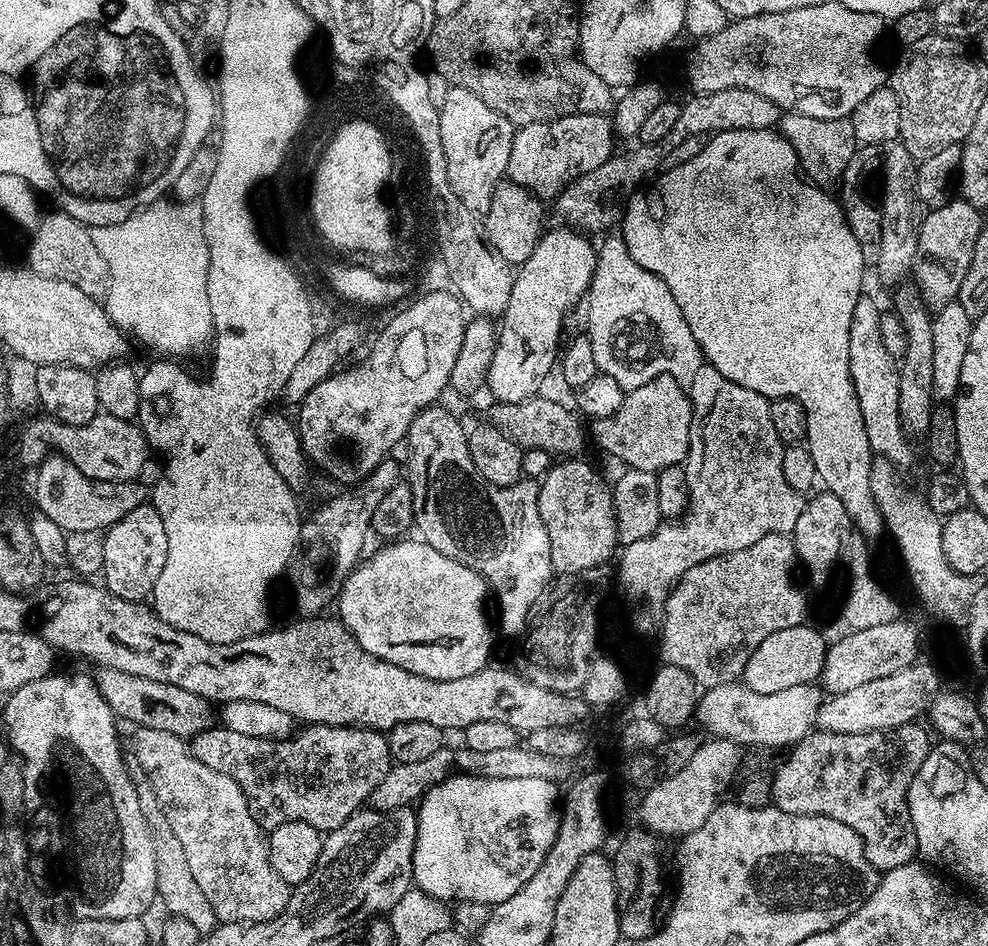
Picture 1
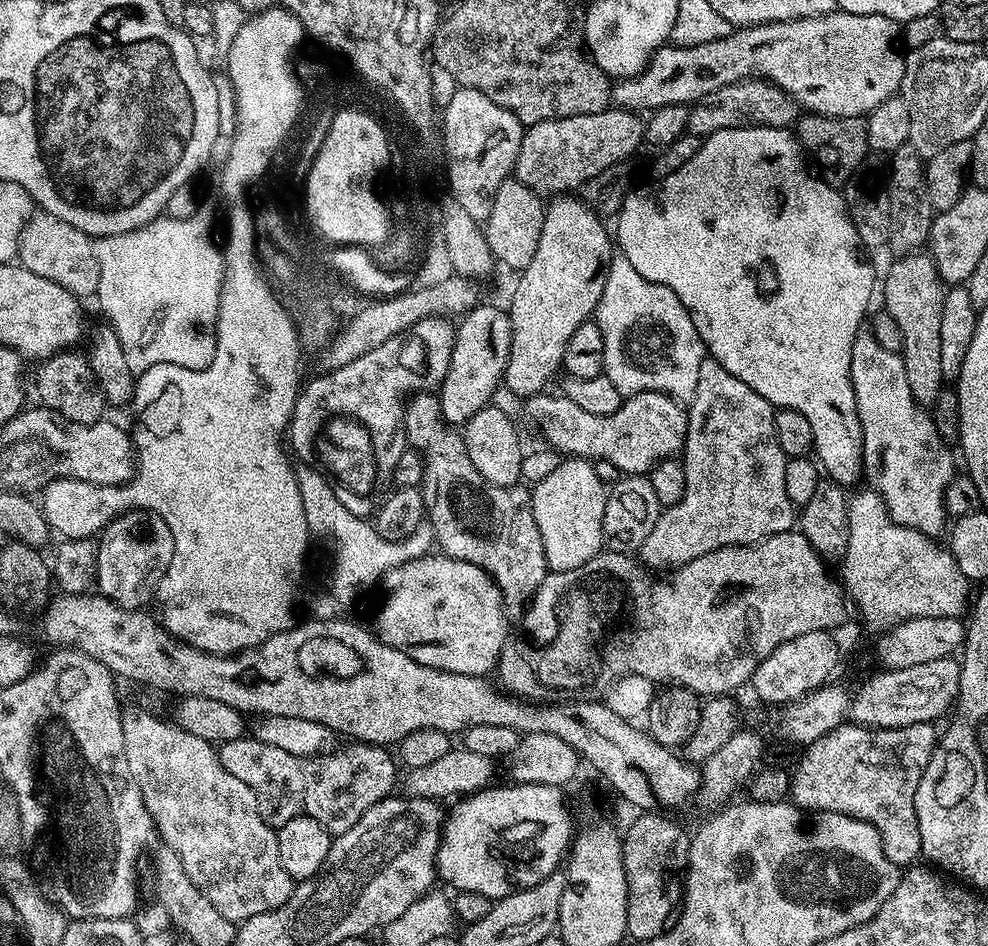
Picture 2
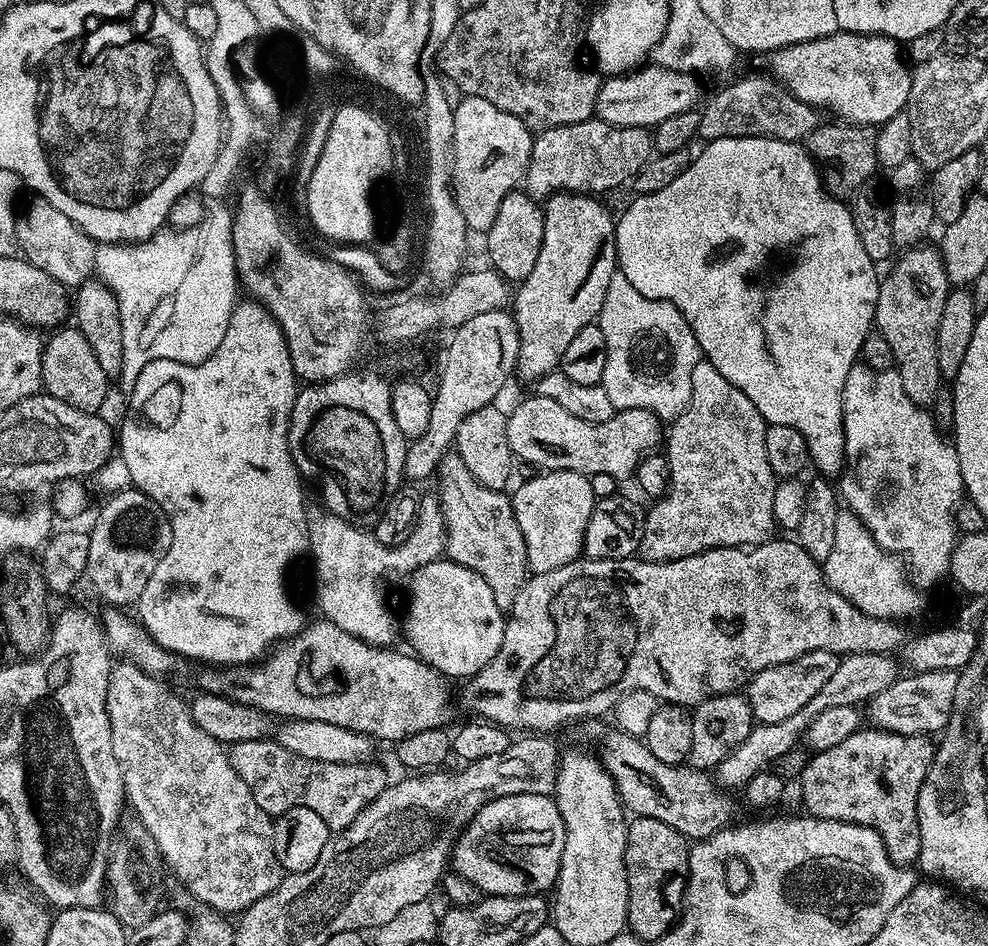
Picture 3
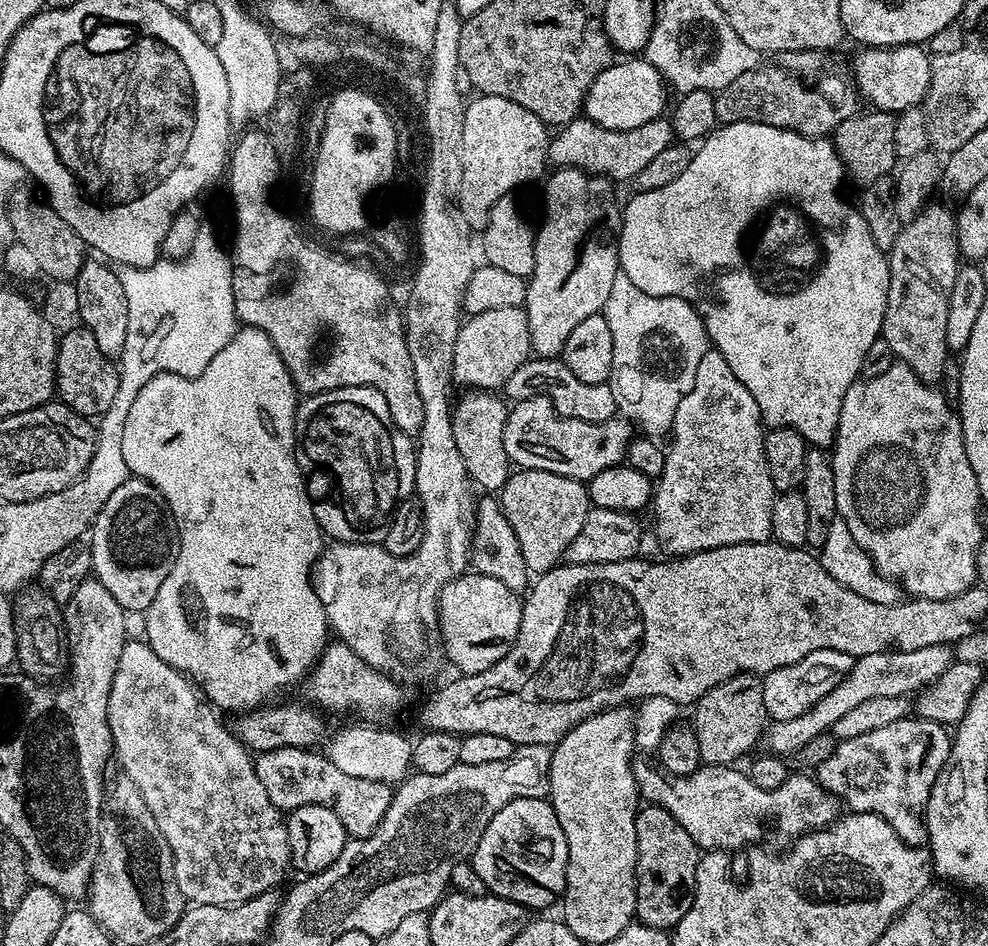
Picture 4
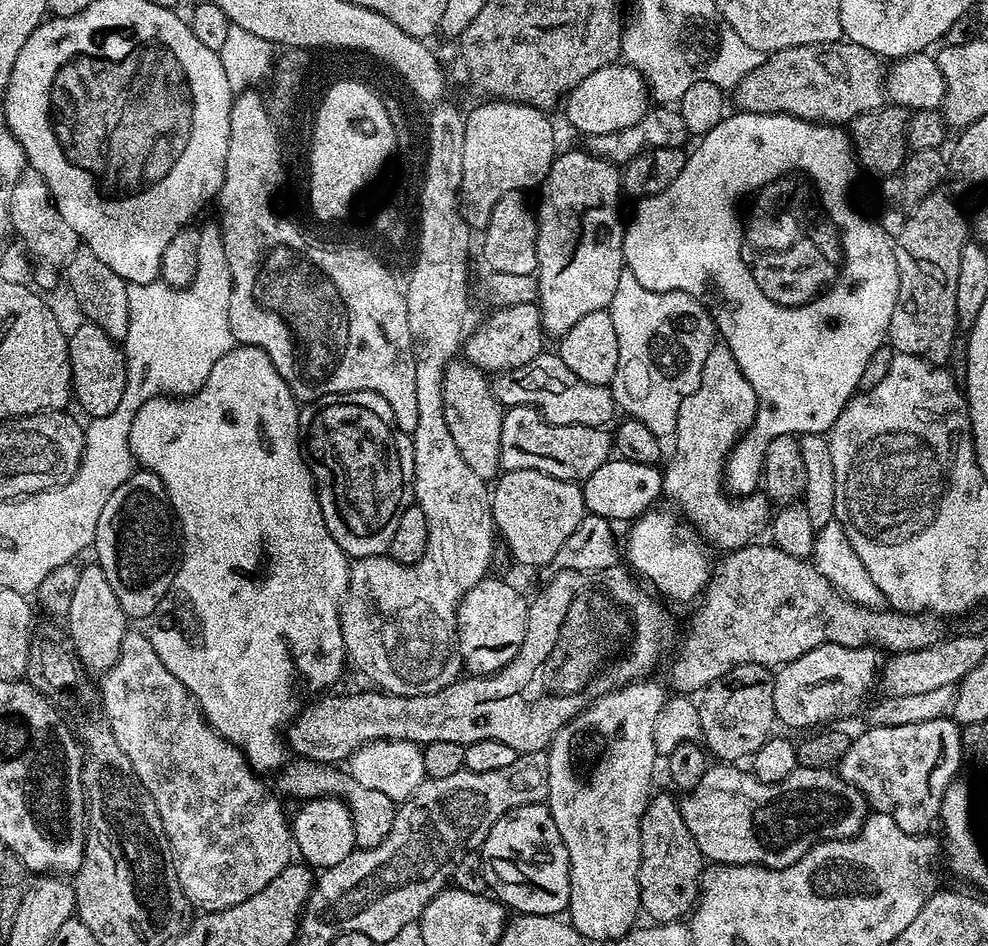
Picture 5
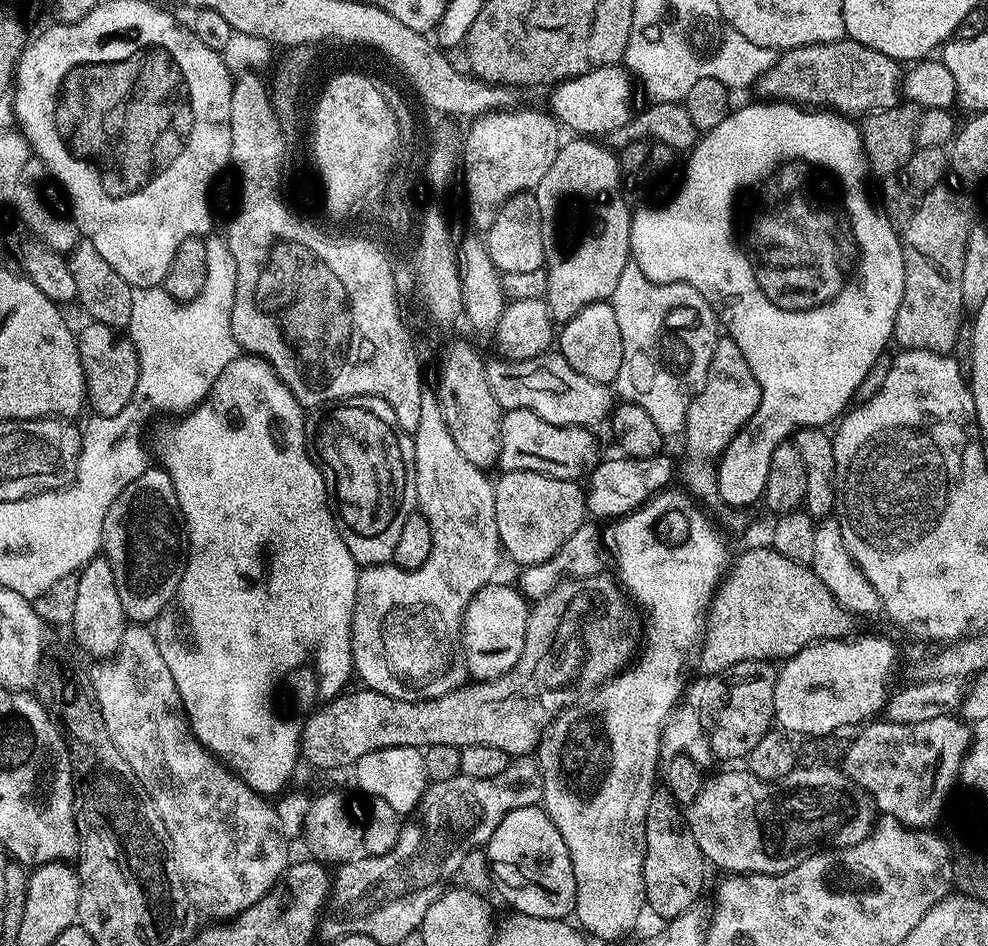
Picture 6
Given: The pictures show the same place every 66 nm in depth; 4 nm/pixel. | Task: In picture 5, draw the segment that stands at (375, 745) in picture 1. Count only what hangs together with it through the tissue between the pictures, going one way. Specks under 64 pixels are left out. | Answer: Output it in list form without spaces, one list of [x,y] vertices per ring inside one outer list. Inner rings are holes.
[[[296,758],[293,761],[293,764],[292,761],[285,763],[284,767],[275,773],[274,779],[276,779],[277,788],[275,791],[281,797],[289,796],[290,799],[296,800],[295,802],[307,802],[320,800],[323,796],[334,796],[336,799],[344,801],[352,815],[356,842],[361,848],[378,846],[386,838],[386,834],[390,834],[396,817],[397,801],[386,798],[386,794],[382,794],[382,790],[369,790],[359,782],[354,782],[354,778],[339,767],[331,764],[319,764],[303,758]]]

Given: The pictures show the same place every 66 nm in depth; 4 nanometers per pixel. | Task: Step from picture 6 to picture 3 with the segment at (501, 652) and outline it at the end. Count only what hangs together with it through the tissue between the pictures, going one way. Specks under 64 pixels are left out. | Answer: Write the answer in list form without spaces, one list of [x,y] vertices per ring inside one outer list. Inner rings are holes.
[[[447,558],[421,568],[412,582],[408,617],[402,620],[402,632],[408,635],[411,651],[446,677],[479,674],[496,657],[504,641],[506,612],[496,601],[496,589],[474,570]]]

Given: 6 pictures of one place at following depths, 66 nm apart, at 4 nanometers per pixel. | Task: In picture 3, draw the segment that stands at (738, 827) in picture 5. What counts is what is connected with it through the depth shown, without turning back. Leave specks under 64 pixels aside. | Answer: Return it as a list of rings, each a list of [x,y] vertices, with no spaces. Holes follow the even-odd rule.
[[[588,718],[579,725],[580,736],[600,744],[599,757],[620,791],[625,809],[637,816],[659,818],[666,826],[674,826],[689,841],[705,840],[719,828],[733,823],[731,791],[718,783],[711,771],[704,771],[687,763],[667,764],[654,756],[652,749],[639,736],[632,736],[620,726],[607,728],[600,718]]]

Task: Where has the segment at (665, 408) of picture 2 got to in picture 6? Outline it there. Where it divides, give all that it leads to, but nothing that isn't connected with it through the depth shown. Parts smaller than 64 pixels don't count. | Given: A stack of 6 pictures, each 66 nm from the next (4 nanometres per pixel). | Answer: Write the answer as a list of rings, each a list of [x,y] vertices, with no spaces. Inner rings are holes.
[[[525,408],[507,409],[500,417],[499,467],[504,472],[537,472],[559,480],[579,481],[598,460],[594,433],[592,428],[551,424]]]

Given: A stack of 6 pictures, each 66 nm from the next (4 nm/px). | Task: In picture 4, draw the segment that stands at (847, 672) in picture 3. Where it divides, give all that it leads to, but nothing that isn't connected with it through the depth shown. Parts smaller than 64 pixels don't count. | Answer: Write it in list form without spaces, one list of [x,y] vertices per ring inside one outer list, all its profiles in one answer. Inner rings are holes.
[[[939,644],[938,646],[922,646],[922,650],[913,652],[883,652],[882,654],[866,654],[859,657],[853,663],[847,676],[844,676],[832,690],[826,694],[813,708],[806,710],[796,718],[789,718],[786,721],[772,720],[766,728],[766,740],[768,738],[767,751],[771,755],[787,758],[801,749],[806,742],[827,733],[849,710],[859,706],[861,702],[867,702],[869,698],[894,698],[902,696],[911,697],[928,687],[940,675],[951,668],[954,663],[954,652],[949,645]]]

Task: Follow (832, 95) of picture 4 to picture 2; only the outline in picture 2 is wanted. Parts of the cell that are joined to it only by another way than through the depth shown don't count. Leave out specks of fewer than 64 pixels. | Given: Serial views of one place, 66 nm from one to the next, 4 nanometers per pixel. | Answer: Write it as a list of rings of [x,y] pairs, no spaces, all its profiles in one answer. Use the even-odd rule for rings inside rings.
[[[739,80],[714,94],[706,94],[689,109],[689,135],[707,138],[722,130],[735,128],[783,128],[791,129],[798,119],[798,105],[777,84],[769,80]]]

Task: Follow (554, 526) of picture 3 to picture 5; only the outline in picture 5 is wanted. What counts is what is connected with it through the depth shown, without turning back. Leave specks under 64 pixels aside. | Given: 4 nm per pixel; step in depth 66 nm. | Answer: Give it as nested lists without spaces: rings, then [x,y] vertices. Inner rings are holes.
[[[538,470],[505,471],[495,481],[490,492],[492,502],[492,523],[495,531],[504,539],[506,547],[520,564],[528,568],[551,565],[554,554],[562,547],[562,542],[578,530],[586,515],[583,490],[579,483],[550,478]]]

